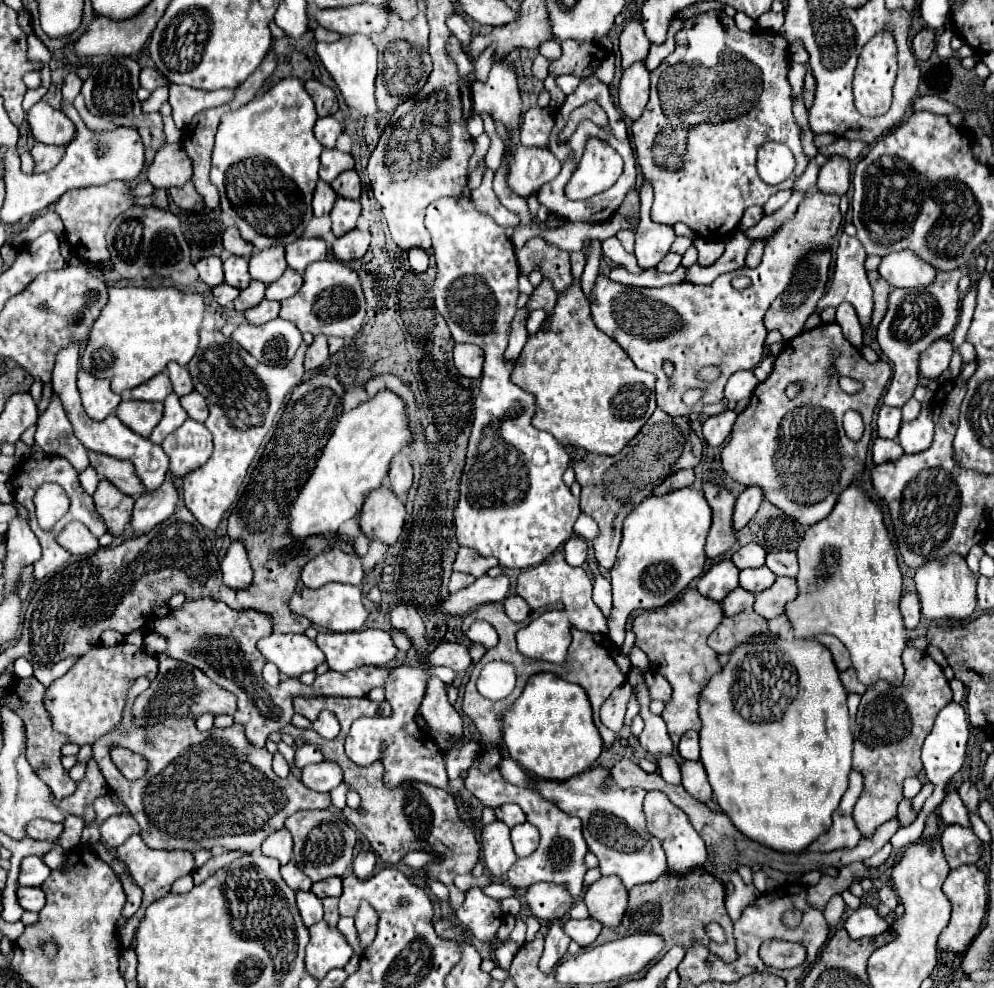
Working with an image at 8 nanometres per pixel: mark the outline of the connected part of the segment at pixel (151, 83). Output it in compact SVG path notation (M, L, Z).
M145 67L145 69L141 69L141 77L139 77L139 83L141 83L141 87L145 87L145 89L149 89L149 91L153 91L153 89L157 89L159 85L167 85L167 81L155 71L155 69L151 69L151 67Z

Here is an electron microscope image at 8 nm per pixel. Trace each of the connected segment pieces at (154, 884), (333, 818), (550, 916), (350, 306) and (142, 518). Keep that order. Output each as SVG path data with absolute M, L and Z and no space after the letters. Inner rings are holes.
M139 835L129 837L129 841L125 841L125 845L117 847L117 855L119 855L119 859L129 867L133 881L143 889L143 903L141 903L139 911L137 911L131 919L127 919L125 927L119 929L119 943L121 943L123 947L129 947L129 945L131 945L131 939L133 939L137 927L139 927L139 921L143 919L145 909L147 909L153 901L157 901L157 899L161 899L163 895L167 895L167 893L171 891L175 879L179 879L179 877L183 877L183 875L187 875L187 873L193 873L195 865L193 865L193 853L189 853L189 851L153 851L153 849L149 849L149 847L143 845L143 841L141 841Z
M299 811L285 821L285 827L293 835L293 859L297 867L311 877L311 881L321 881L327 877L341 877L351 863L353 847L357 843L357 835L353 827L337 817L333 811Z
M535 883L527 889L527 905L537 919L555 921L573 907L573 899L561 885Z
M319 261L309 265L303 273L303 287L293 297L281 301L281 319L291 321L301 333L311 335L335 335L335 337L353 337L365 317L365 297L361 291L359 275L341 261Z
M165 479L159 489L143 493L135 501L133 519L131 519L131 523L135 527L135 535L151 531L155 525L169 519L175 511L177 499L179 499L179 491L173 485L173 481L169 481L169 479Z

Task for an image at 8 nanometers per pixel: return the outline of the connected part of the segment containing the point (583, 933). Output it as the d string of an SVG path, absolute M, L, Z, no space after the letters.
M593 917L583 919L583 921L569 919L563 927L565 927L565 933L573 941L577 941L581 947L587 947L589 943L593 943L597 939L597 935L601 933L601 929L603 929L603 925L597 919L593 919Z

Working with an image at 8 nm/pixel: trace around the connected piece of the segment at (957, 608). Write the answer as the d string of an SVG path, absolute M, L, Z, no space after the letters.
M951 553L949 557L943 557L941 561L929 561L929 565L923 565L915 571L915 583L917 593L921 599L921 613L935 621L935 619L967 619L975 607L977 607L977 575L969 571L965 559L957 557L957 553Z

